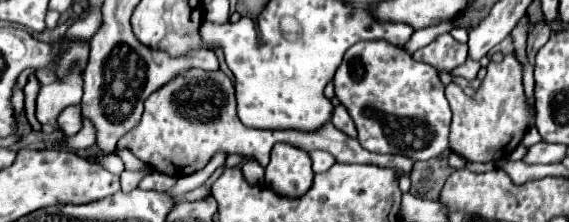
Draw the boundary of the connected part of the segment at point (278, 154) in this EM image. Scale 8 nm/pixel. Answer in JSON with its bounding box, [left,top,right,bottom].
[265,144,313,198]

